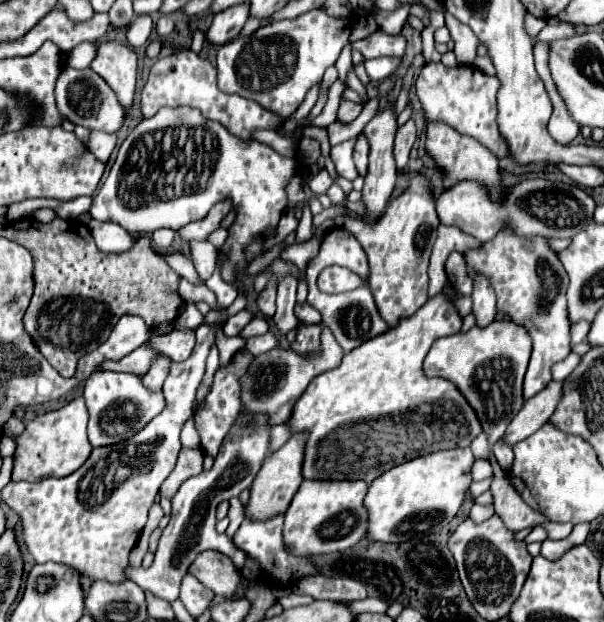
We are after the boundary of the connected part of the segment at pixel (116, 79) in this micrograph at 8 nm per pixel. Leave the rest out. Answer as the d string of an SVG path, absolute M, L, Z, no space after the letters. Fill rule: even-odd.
M98 41L98 55L92 61L92 69L112 87L120 105L128 115L134 91L136 91L136 61L138 55L134 47L122 45L118 41Z

